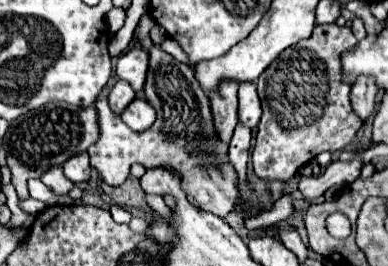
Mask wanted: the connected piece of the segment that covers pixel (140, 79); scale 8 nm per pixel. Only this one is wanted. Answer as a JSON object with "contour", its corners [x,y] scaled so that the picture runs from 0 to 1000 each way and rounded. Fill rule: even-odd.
{"contour":[[[366,177],[330,184],[330,199],[304,214],[299,274],[309,297],[330,305],[345,342],[361,342],[376,312],[376,267],[381,267],[381,192]]]}

